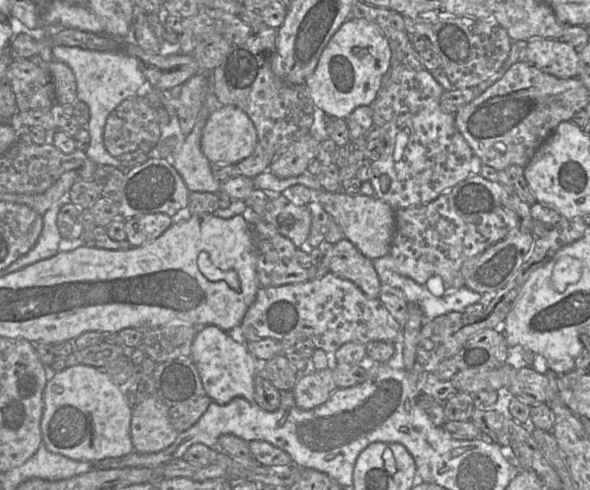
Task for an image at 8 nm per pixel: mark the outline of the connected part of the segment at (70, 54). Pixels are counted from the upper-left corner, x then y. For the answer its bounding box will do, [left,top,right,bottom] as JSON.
[52,46,146,169]

